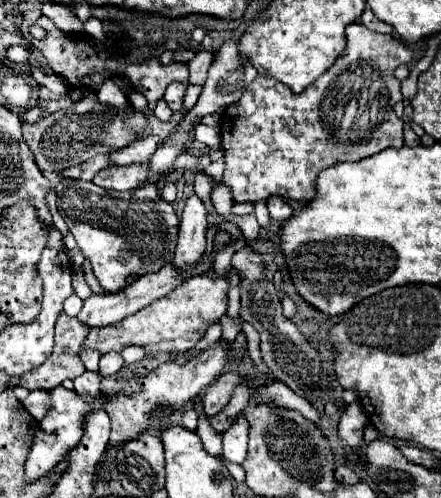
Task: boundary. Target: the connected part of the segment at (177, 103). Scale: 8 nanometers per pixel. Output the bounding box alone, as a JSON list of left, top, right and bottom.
[164,84,186,112]

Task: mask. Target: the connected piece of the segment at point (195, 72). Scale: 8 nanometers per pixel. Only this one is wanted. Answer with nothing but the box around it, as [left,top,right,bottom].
[186,50,212,86]

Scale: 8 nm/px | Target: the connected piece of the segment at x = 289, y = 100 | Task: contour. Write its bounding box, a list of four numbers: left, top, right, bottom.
[220,22,412,202]

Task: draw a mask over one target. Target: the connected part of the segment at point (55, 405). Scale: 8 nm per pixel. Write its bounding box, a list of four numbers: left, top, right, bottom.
[26,386,90,482]

